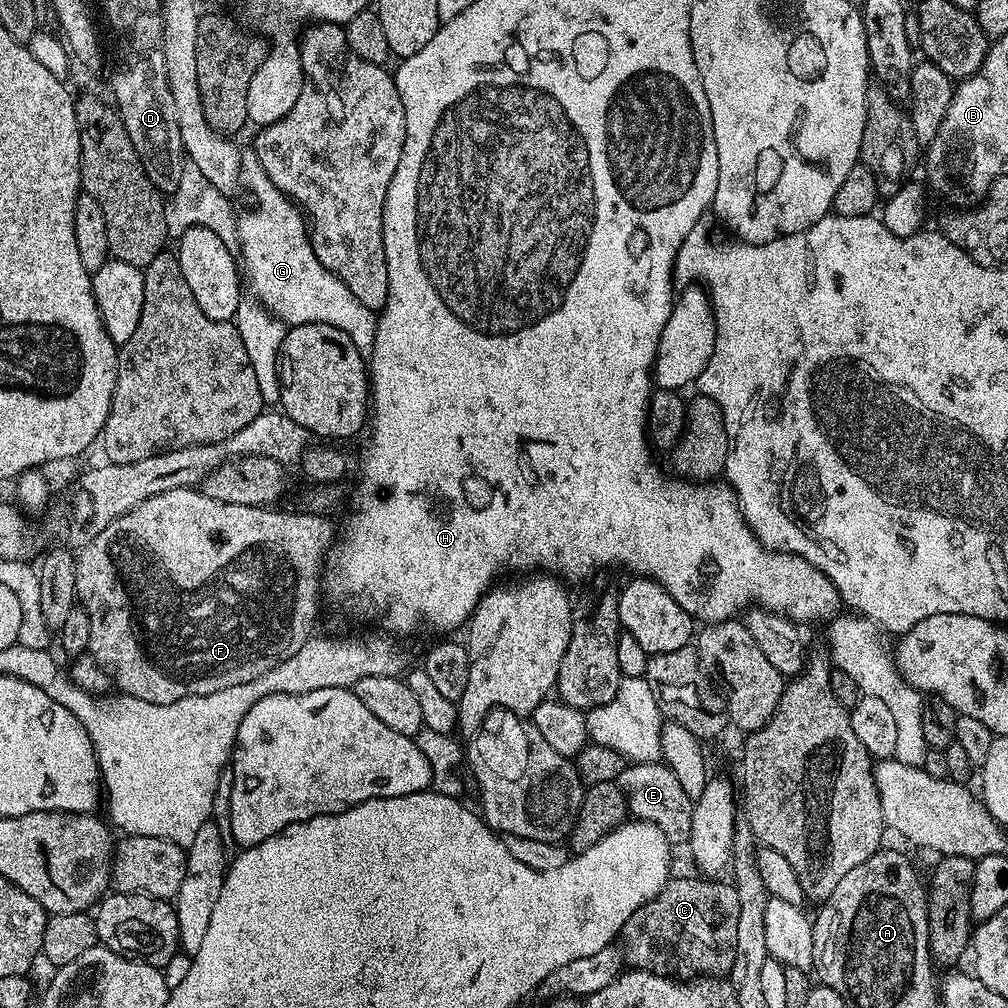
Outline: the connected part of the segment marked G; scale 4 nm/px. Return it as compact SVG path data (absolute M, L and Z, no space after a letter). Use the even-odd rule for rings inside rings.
M248 150L242 156L242 184L248 187L250 195L256 199L256 209L239 217L240 222L240 247L238 249L239 259L242 261L243 271L246 273L246 284L252 287L251 295L259 300L273 316L277 317L285 326L294 324L329 324L330 326L338 326L346 334L350 334L350 342L354 342L354 346L358 346L358 350L365 354L371 353L374 346L374 338L376 337L376 321L377 313L373 309L362 306L362 302L358 302L358 298L350 292L350 286L346 286L346 282L339 280L330 270L326 270L326 266L322 266L322 262L318 260L314 250L312 249L312 237L310 235L310 225L306 219L305 213L293 201L289 200L284 193L279 192L270 182L270 178L265 174L259 161L256 160L255 151Z

